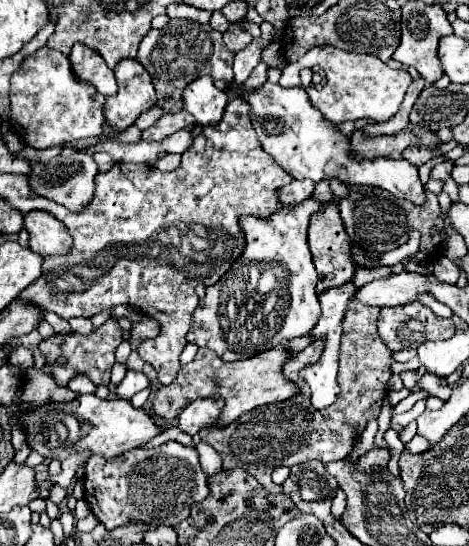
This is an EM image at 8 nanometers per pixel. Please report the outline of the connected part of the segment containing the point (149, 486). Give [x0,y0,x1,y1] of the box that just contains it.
[85,441,207,529]

